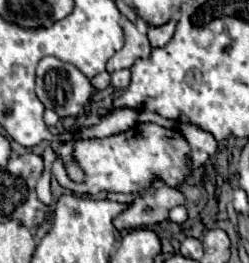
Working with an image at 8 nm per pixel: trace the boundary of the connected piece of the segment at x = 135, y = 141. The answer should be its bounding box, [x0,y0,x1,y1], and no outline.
[53,123,191,195]

